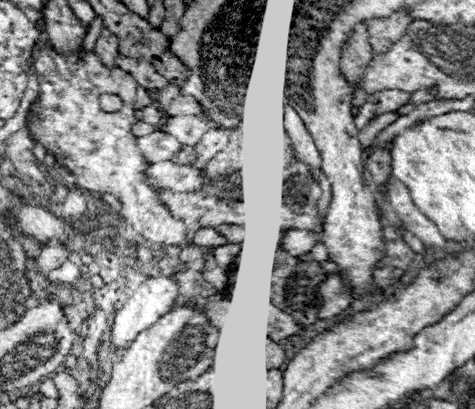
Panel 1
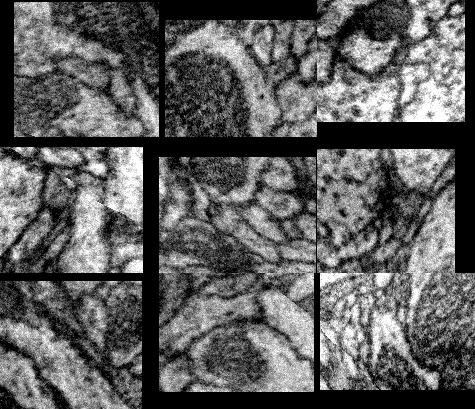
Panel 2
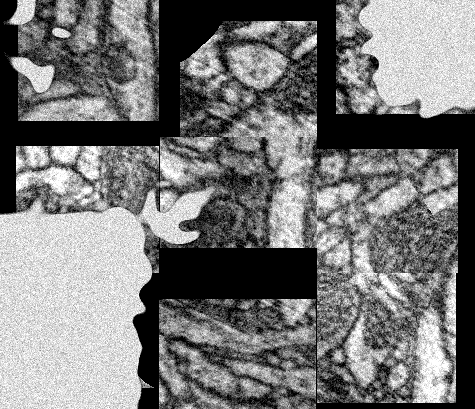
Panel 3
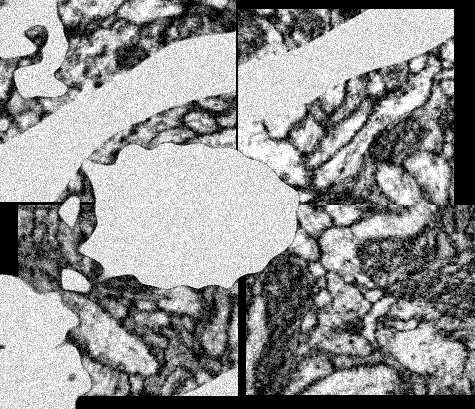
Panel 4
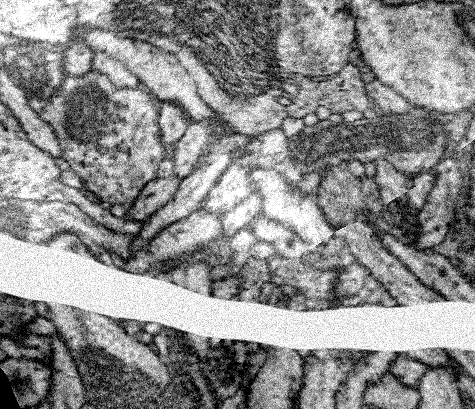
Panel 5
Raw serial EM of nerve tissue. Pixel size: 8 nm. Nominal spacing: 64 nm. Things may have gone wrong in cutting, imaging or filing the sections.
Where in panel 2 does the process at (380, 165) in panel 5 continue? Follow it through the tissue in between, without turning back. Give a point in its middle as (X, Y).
(92, 314)

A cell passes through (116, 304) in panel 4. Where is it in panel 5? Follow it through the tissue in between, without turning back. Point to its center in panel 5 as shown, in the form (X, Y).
(256, 361)

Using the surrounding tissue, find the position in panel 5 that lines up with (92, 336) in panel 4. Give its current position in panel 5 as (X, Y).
(281, 382)

